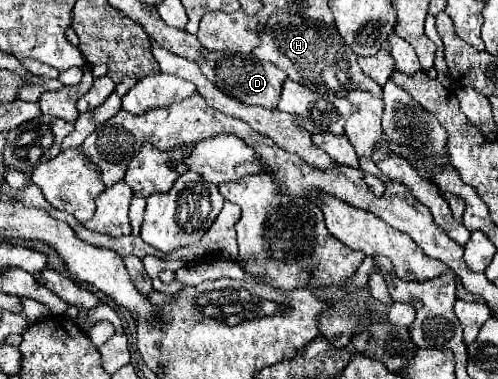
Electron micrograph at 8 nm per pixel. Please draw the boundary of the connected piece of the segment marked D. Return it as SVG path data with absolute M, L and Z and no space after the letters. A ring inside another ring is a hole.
M208 51L208 61L200 65L206 79L210 79L222 93L228 93L230 97L246 103L246 105L262 105L266 109L276 109L280 101L282 83L286 81L286 73L280 71L272 63L260 63L254 55L242 55L242 53L228 53L228 51Z

